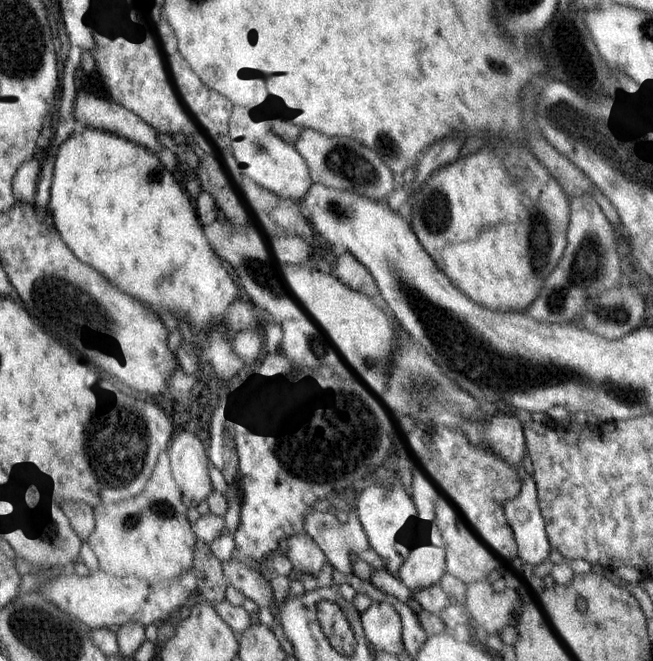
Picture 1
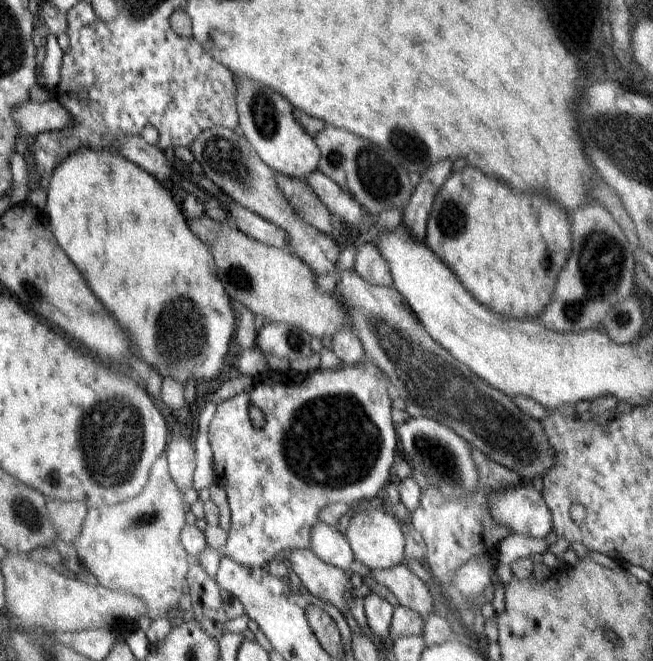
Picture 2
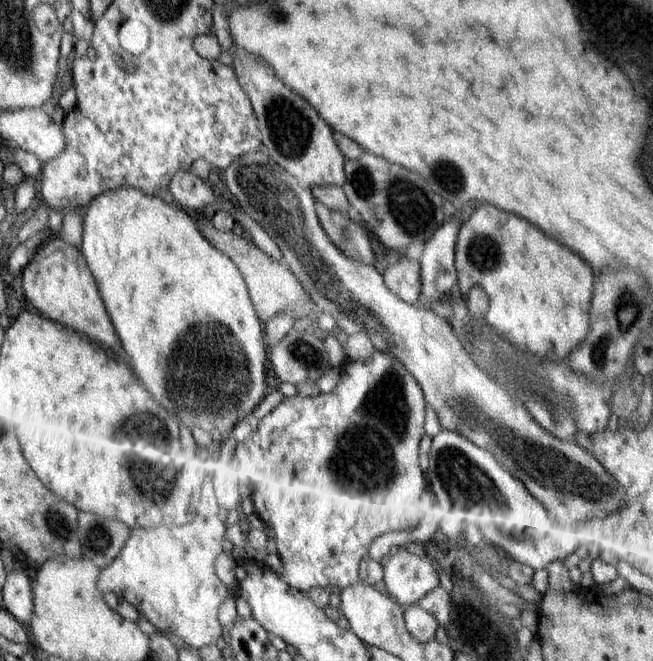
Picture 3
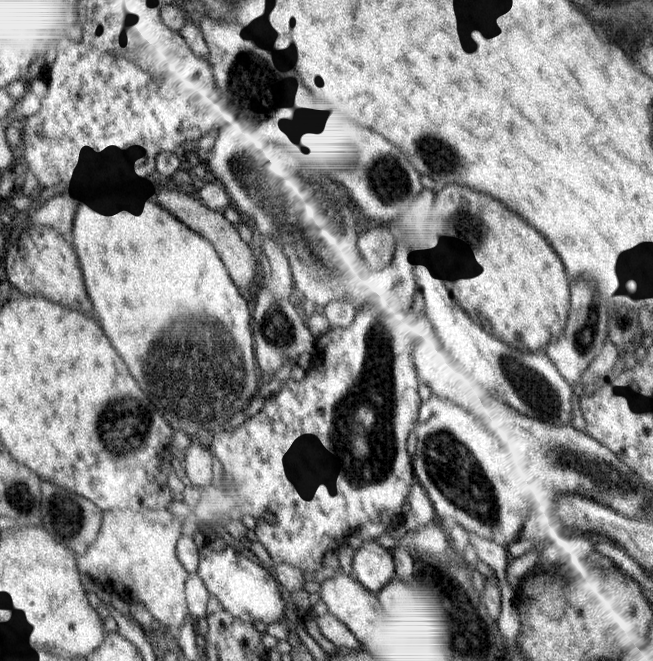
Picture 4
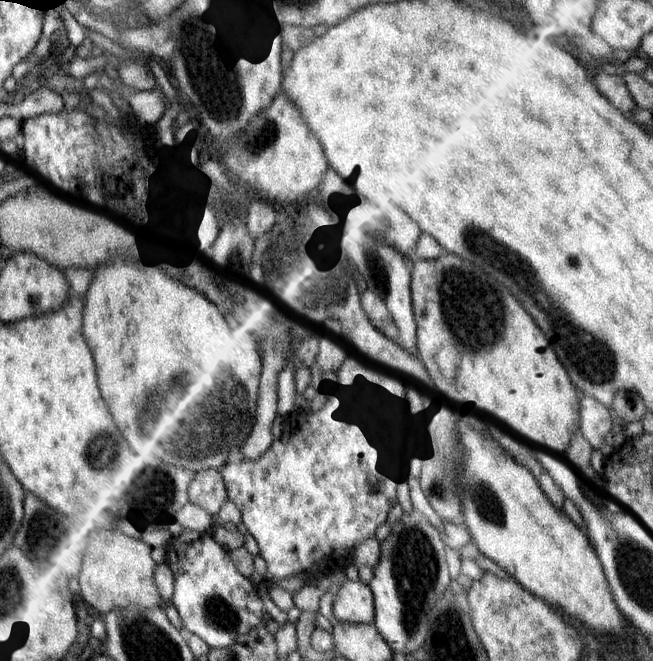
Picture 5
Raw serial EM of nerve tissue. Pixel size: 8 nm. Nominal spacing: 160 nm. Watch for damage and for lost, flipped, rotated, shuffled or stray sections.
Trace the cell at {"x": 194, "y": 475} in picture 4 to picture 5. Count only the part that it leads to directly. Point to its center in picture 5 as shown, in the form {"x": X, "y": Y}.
{"x": 208, "y": 489}

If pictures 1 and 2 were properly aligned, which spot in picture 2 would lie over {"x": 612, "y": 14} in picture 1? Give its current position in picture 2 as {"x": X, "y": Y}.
{"x": 616, "y": 11}

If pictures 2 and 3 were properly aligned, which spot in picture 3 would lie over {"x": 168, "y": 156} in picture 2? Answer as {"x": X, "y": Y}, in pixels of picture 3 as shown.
{"x": 194, "y": 179}

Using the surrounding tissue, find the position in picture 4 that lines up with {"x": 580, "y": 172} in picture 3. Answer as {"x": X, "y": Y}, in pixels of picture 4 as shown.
{"x": 549, "y": 141}

